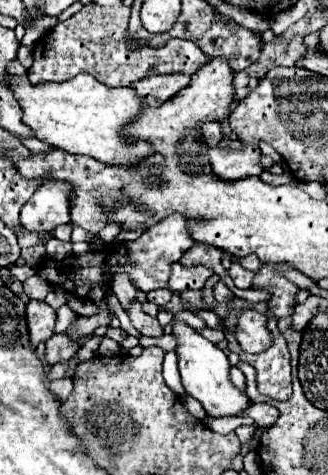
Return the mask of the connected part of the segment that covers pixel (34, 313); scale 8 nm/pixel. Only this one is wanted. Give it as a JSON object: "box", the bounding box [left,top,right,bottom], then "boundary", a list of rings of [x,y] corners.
{"box":[26,300,56,346],"boundary":[[[30,300],[26,304],[26,318],[28,318],[28,330],[30,330],[32,346],[46,342],[54,334],[56,310],[50,304],[40,302],[40,300]]]}

